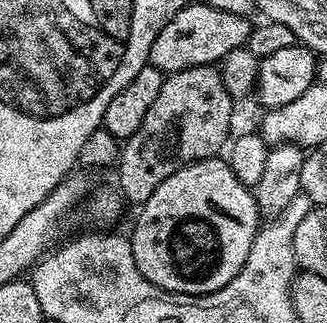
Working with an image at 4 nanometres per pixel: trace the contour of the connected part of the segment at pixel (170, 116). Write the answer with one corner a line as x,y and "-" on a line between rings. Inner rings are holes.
200,64
187,70
168,73
159,94
155,97
155,102
151,105
151,110
147,110
143,118
143,126
139,126
139,130
135,130
135,134
131,134
131,138
124,141
120,149
119,159
115,165
118,184
116,187
120,195
128,203
130,200
134,206
140,206
147,198
151,198
151,194
155,194
159,182
171,178
175,170
194,164
196,160
216,157
220,153
217,151
221,147
222,151
230,139
229,123
233,120
233,107
235,107
235,101
227,94
221,81
221,73
216,67

